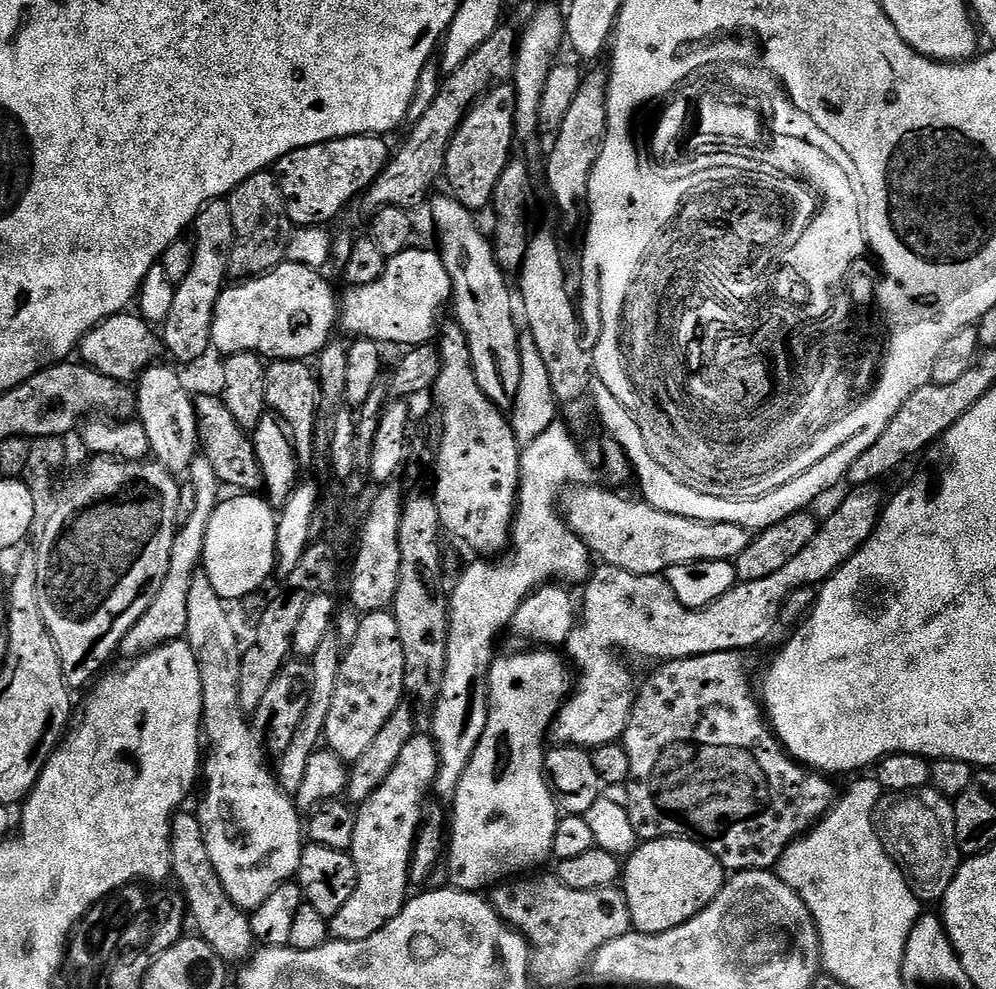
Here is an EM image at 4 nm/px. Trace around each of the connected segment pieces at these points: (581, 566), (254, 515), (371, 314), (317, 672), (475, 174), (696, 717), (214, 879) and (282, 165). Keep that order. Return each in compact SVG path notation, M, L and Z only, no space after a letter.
M557 418L546 431L532 436L529 444L523 445L520 495L516 518L512 522L510 547L495 562L477 559L477 564L470 565L457 578L456 585L451 585L446 670L440 693L431 709L430 729L438 754L434 796L441 805L451 805L456 799L458 782L462 782L462 774L466 774L466 766L470 766L470 758L486 730L488 672L498 656L498 652L492 649L496 635L511 625L524 599L537 588L552 581L568 586L579 585L592 575L594 557L574 534L558 507L569 485L591 481L588 479L592 476L592 468L575 439L577 437L567 423Z
M232 494L232 497L221 499L217 504L214 514L210 518L210 526L206 526L206 542L204 543L204 558L202 561L202 570L210 578L210 586L214 586L214 590L218 590L218 594L225 602L233 602L232 600L240 600L243 596L252 596L271 576L276 572L276 522L278 519L277 509L268 503L267 499L260 494Z
M419 246L407 248L397 256L389 256L388 265L384 267L384 273L377 280L349 287L349 292L341 298L340 304L336 301L335 290L320 275L315 268L285 262L263 276L253 276L243 282L236 282L236 285L233 283L225 287L214 310L211 347L215 351L217 348L224 358L239 352L255 352L257 356L272 362L307 361L320 353L328 345L328 341L333 339L335 332L332 331L336 328L336 319L339 316L346 331L357 332L355 335L365 340L375 340L384 346L427 344L437 335L438 325L441 323L440 311L446 306L449 307L452 298L450 274L446 272L439 251L432 249L431 252L430 249Z
M330 634L322 638L318 650L310 658L312 666L312 689L310 690L310 706L306 706L306 714L302 714L302 722L290 742L286 754L278 757L274 764L274 775L280 781L283 792L295 794L302 790L302 781L306 779L306 769L310 766L310 758L321 747L324 740L326 718L330 718L330 702L334 702L334 686L338 686L338 670L340 659L344 656L345 645L341 644L340 637Z
M508 82L495 84L464 115L464 120L450 142L444 163L444 176L452 187L449 188L450 195L473 214L480 214L484 207L487 209L492 203L502 172L514 156L512 140L516 139L515 87Z
M747 651L715 652L714 654L702 654L691 656L681 660L663 661L645 680L639 685L636 693L636 701L632 707L632 717L626 726L622 743L626 754L630 754L630 774L632 779L627 785L628 800L626 807L637 837L641 841L659 840L661 836L683 836L689 840L696 840L729 873L749 872L751 868L772 870L779 865L782 854L800 839L806 832L812 831L823 820L824 815L831 810L838 799L838 791L831 784L829 777L823 772L815 771L788 755L784 745L772 730L772 725L758 699L758 688L752 685L752 671L756 668L756 660Z
M181 810L172 818L172 833L168 839L170 842L170 854L172 855L172 876L181 892L184 893L184 903L189 917L194 920L195 931L200 938L220 956L220 959L230 963L247 961L256 948L253 938L253 928L249 924L249 915L226 894L218 874L214 870L214 862L210 862L210 850L206 850L206 838L202 838L202 826L199 815L195 811Z
M347 136L306 146L286 154L275 164L288 219L296 226L324 226L352 199L359 197L378 178L389 162L387 139L379 136Z

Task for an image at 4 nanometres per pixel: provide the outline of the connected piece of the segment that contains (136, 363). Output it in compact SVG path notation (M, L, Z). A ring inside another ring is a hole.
M125 310L118 316L106 318L94 330L86 333L78 345L78 356L89 368L98 370L115 380L132 382L144 369L154 365L162 356L162 340L154 333L153 325L147 324L138 314L131 316Z

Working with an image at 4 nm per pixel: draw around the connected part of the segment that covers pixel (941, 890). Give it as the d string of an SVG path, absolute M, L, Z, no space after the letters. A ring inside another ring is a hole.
M929 786L918 792L893 792L881 795L876 803L876 833L888 857L900 867L900 872L921 900L943 901L950 882L962 863L962 853L954 830L954 804Z

